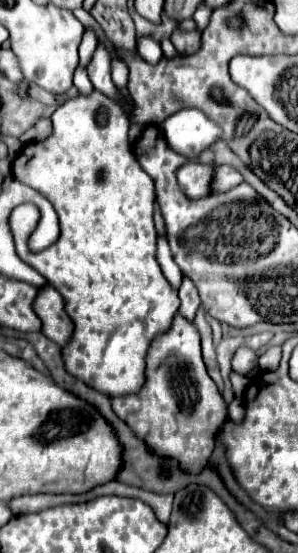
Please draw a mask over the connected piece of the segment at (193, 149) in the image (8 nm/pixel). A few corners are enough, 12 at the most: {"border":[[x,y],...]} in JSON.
{"border":[[179,109],[161,123],[171,149],[197,157],[221,127],[201,109]]}

